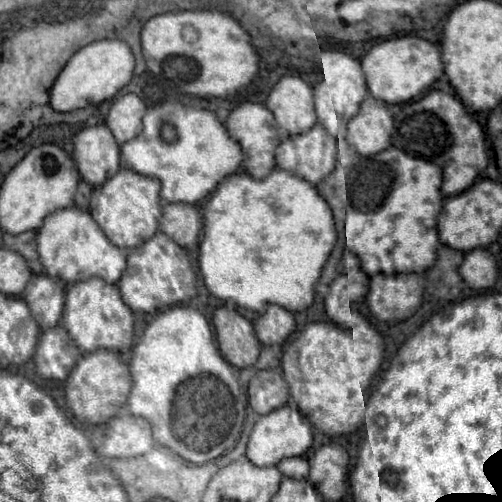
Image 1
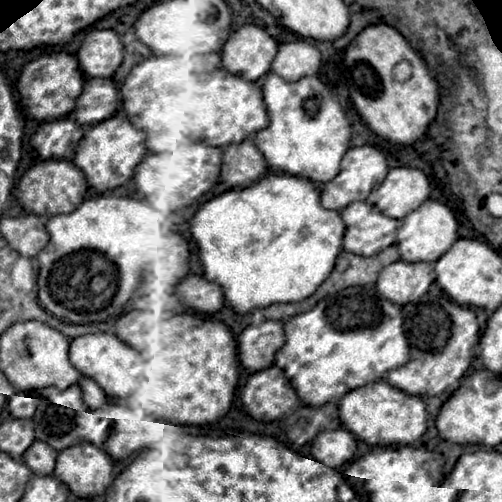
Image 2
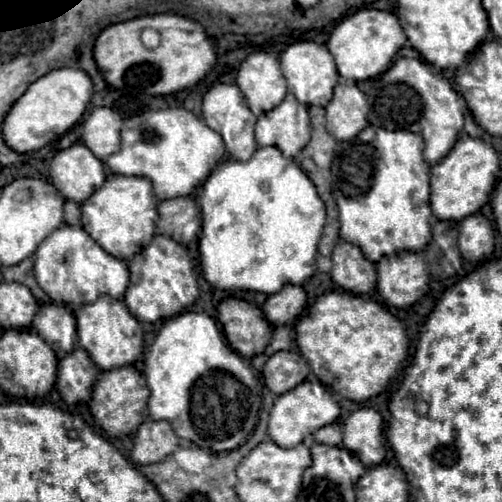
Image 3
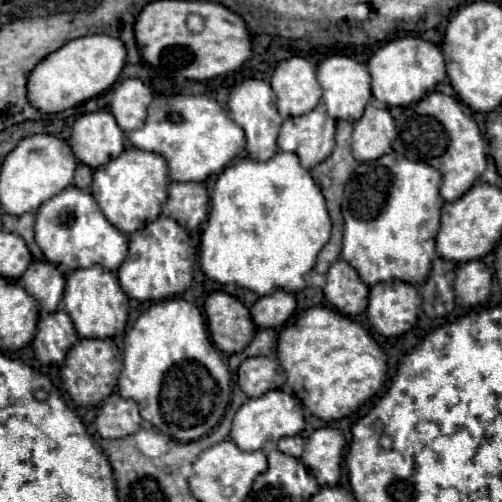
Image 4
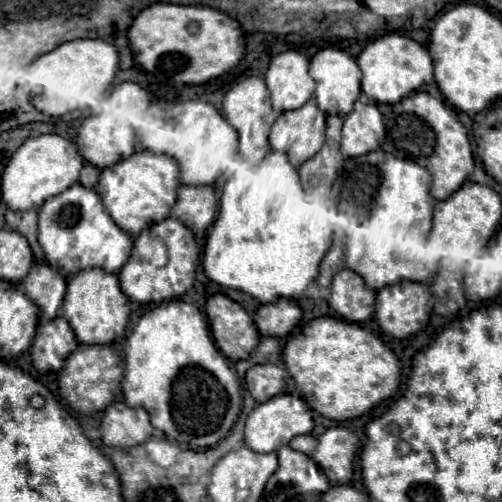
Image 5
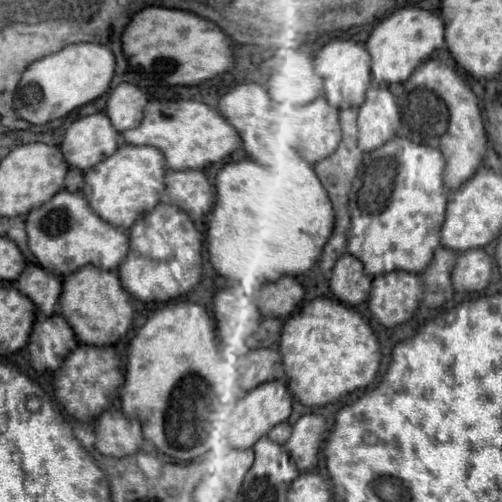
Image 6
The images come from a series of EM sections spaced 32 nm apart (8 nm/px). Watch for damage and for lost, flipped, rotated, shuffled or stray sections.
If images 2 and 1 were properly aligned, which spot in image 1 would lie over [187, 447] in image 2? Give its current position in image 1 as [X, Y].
[373, 411]

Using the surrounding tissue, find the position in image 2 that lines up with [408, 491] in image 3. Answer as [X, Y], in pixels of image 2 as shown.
[96, 493]

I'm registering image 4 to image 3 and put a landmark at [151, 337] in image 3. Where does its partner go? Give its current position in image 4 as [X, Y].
[136, 315]

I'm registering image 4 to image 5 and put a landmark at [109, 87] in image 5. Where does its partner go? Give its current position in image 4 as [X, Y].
[114, 83]

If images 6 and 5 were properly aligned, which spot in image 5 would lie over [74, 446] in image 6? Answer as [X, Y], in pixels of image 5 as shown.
[81, 440]

